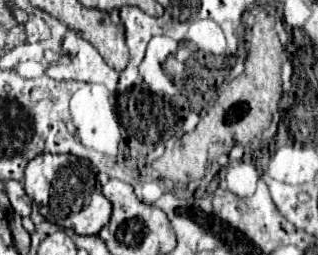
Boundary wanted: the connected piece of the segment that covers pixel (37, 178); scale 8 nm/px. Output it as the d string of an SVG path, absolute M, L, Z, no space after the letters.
M41 153L25 167L25 191L37 203L39 213L65 229L73 229L79 235L97 235L111 217L111 203L101 193L101 183L89 161L73 155Z

